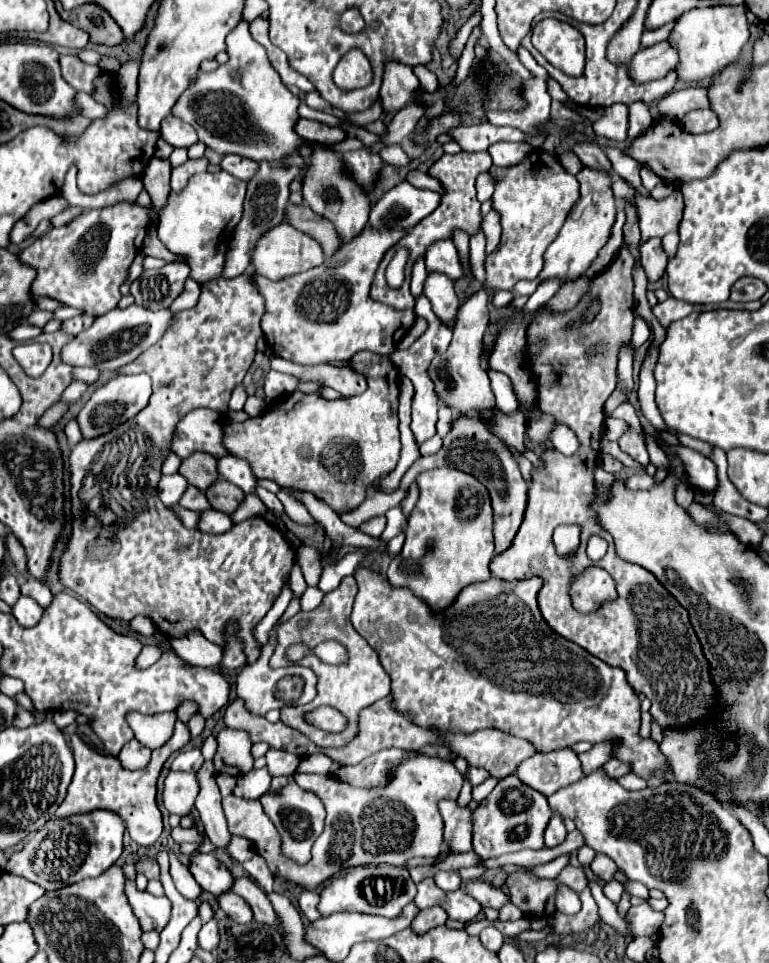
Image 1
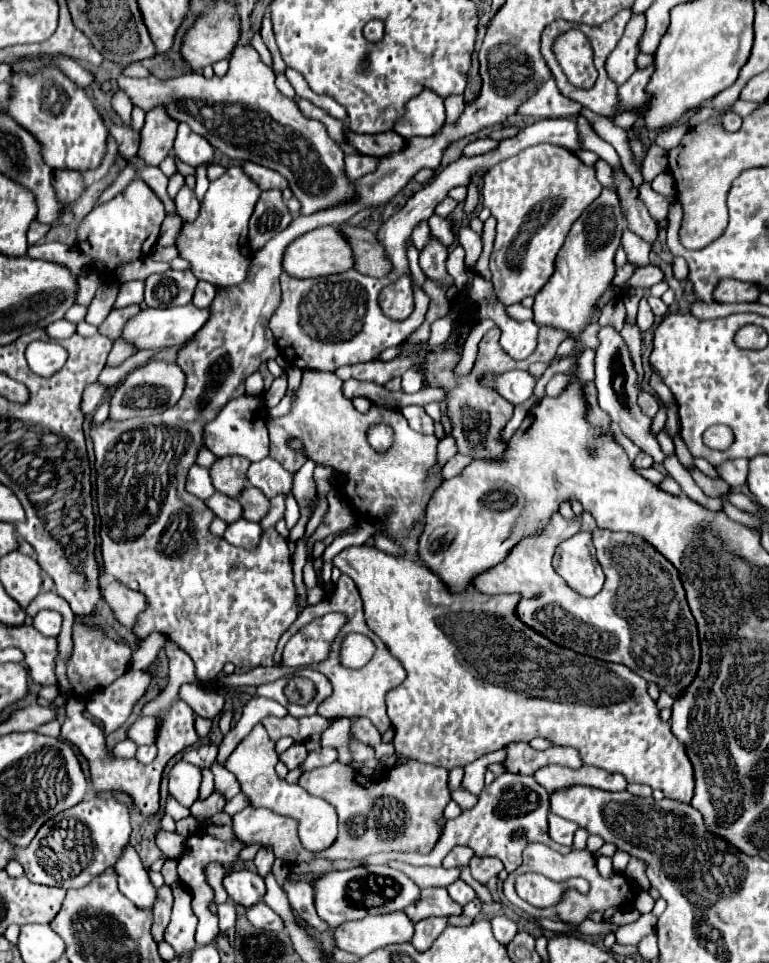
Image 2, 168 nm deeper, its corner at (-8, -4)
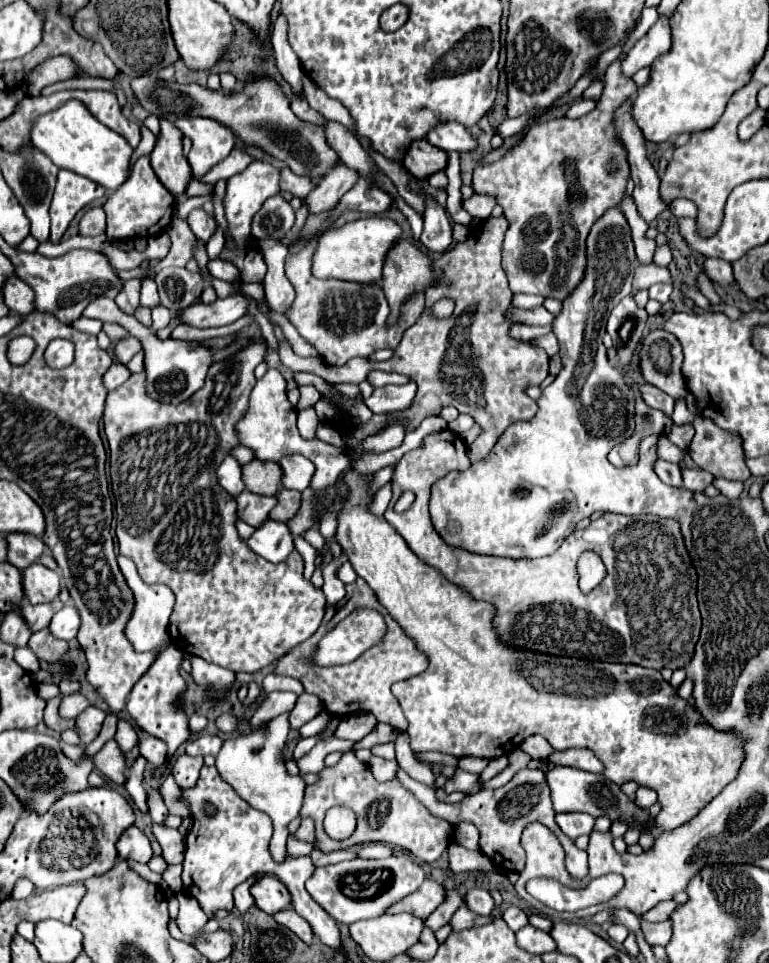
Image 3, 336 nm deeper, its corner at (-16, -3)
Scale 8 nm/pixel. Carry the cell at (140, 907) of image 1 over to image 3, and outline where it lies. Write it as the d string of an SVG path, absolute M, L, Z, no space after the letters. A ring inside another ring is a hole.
M128 827L116 841L116 849L118 849L118 855L122 859L136 859L140 863L148 863L150 857L152 857L152 849L150 849L150 841L148 837L136 827Z

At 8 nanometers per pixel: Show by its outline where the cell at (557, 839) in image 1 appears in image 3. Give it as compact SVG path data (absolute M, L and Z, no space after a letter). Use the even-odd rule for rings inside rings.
M560 813L556 815L556 823L570 839L588 835L594 827L594 819L588 813Z

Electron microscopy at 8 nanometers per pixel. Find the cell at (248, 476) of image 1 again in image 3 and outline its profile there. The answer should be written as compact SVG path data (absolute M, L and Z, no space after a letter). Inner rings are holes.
M288 455L280 461L280 467L284 469L284 487L296 491L304 491L316 471L314 463L304 455Z

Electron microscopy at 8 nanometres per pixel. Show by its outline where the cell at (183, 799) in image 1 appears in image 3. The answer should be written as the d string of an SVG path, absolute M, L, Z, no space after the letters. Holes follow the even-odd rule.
M180 755L174 765L172 765L172 775L176 777L176 783L180 787L192 787L198 781L200 769L202 769L202 757L190 757L190 755Z

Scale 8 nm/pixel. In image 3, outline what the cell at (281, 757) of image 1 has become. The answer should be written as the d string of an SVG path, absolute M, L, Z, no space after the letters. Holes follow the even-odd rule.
M379 722L370 734L356 742L353 747L353 751L356 752L358 749L362 748L371 749L376 744L395 742L398 735L399 732L392 729L390 725Z

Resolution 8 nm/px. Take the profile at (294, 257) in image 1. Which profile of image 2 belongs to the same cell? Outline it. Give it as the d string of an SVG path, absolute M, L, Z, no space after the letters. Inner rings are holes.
M322 226L296 238L286 248L284 258L282 258L282 268L288 276L294 276L294 278L314 278L314 276L328 276L328 274L344 272L352 268L352 250L348 242L344 242L344 236L338 232L336 226Z

